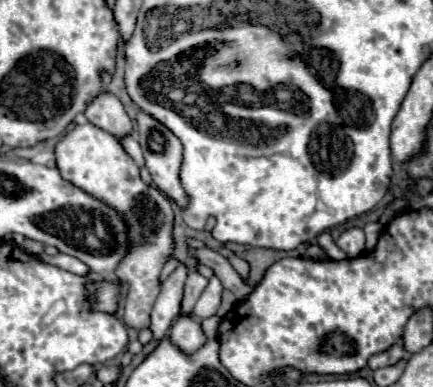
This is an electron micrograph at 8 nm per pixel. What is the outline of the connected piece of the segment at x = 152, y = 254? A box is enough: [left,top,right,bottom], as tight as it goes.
[56,123,174,331]

